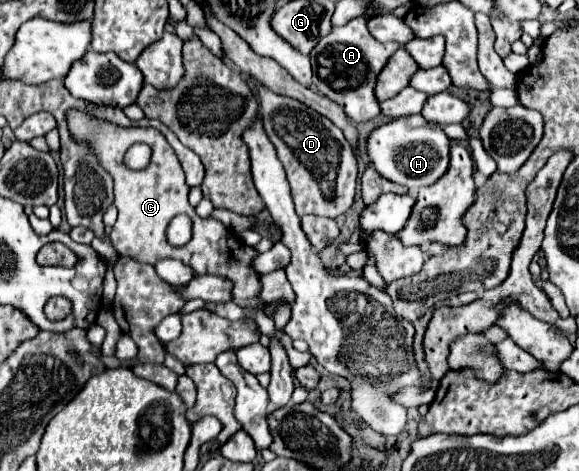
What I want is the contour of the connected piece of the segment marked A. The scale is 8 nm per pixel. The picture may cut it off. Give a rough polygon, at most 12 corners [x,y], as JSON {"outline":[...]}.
{"outline":[[354,18],[314,50],[312,84],[352,122],[380,114],[376,74],[398,42]]}

